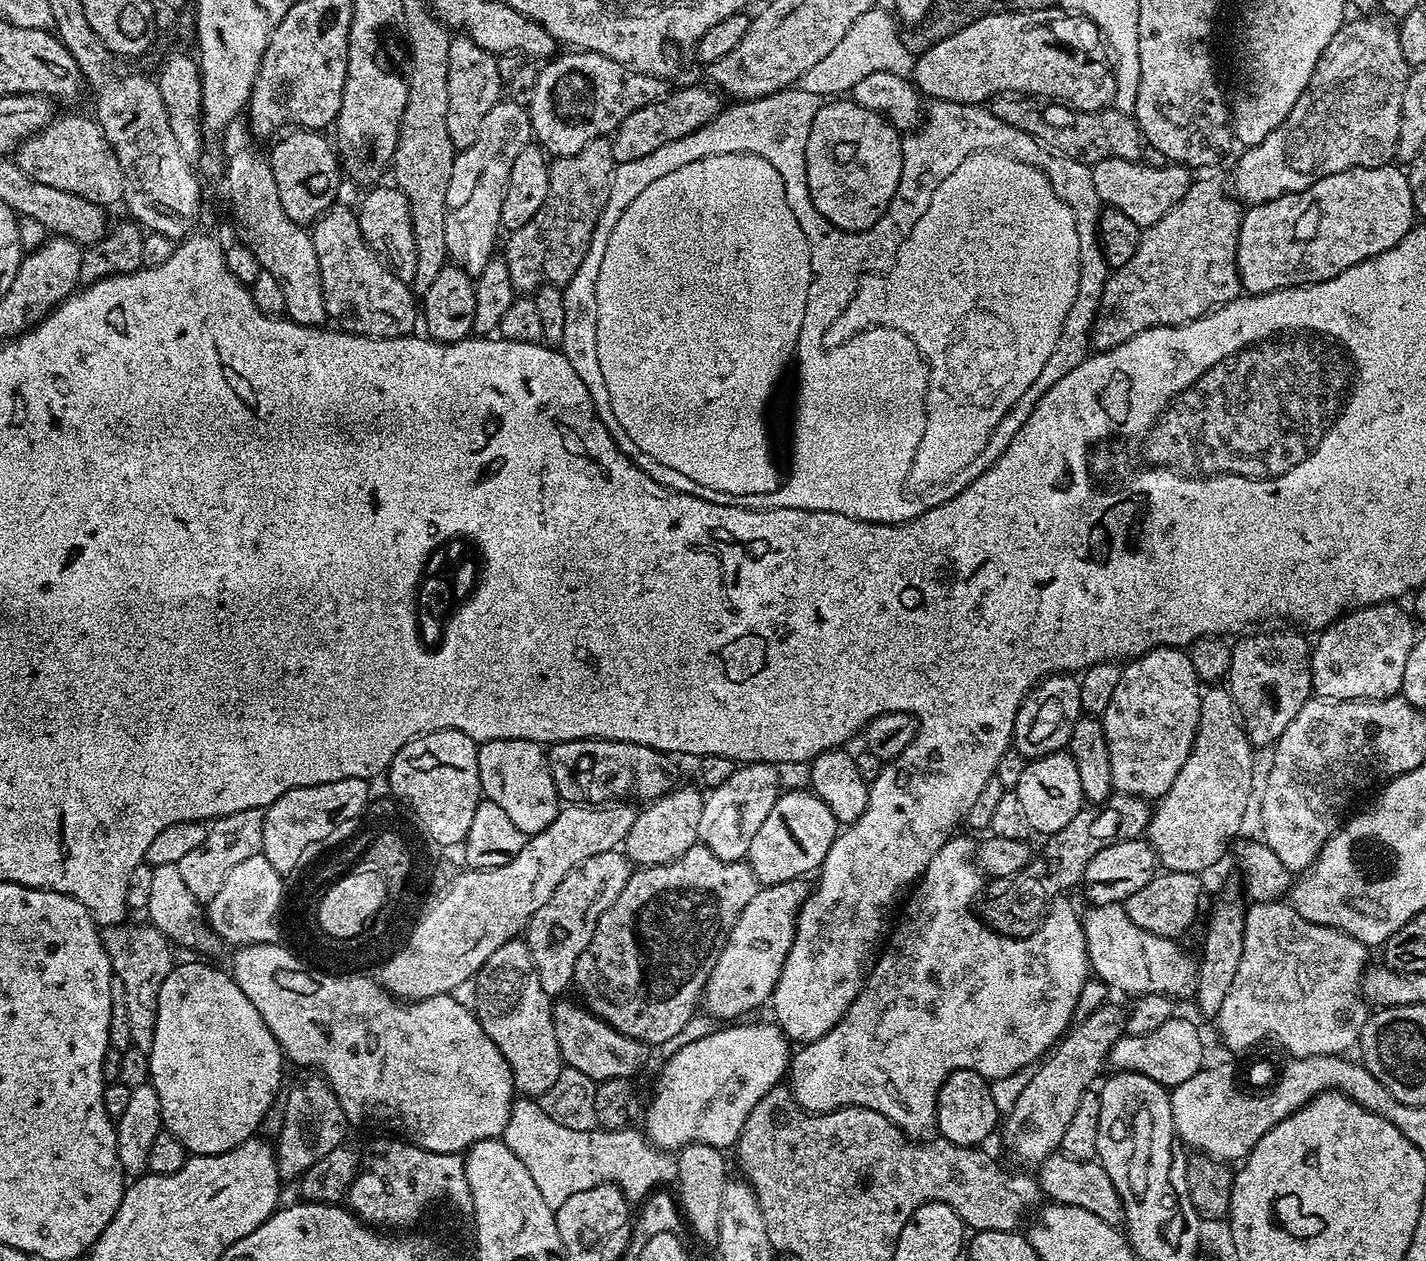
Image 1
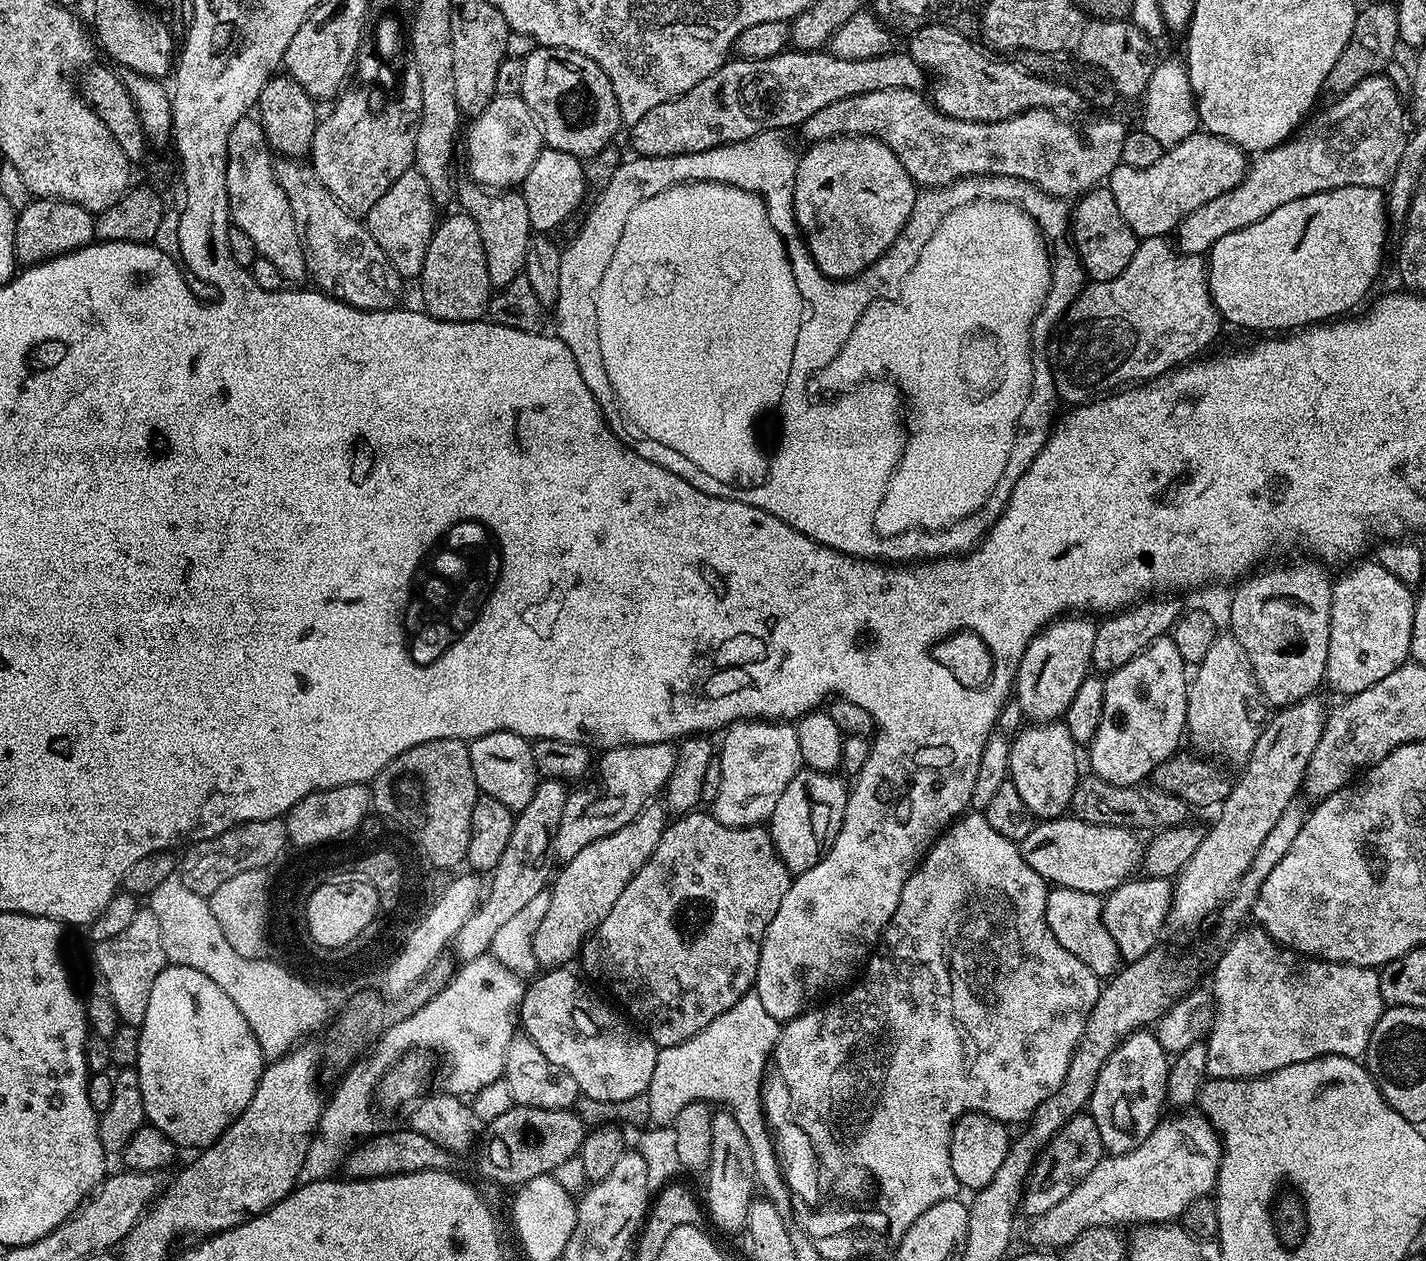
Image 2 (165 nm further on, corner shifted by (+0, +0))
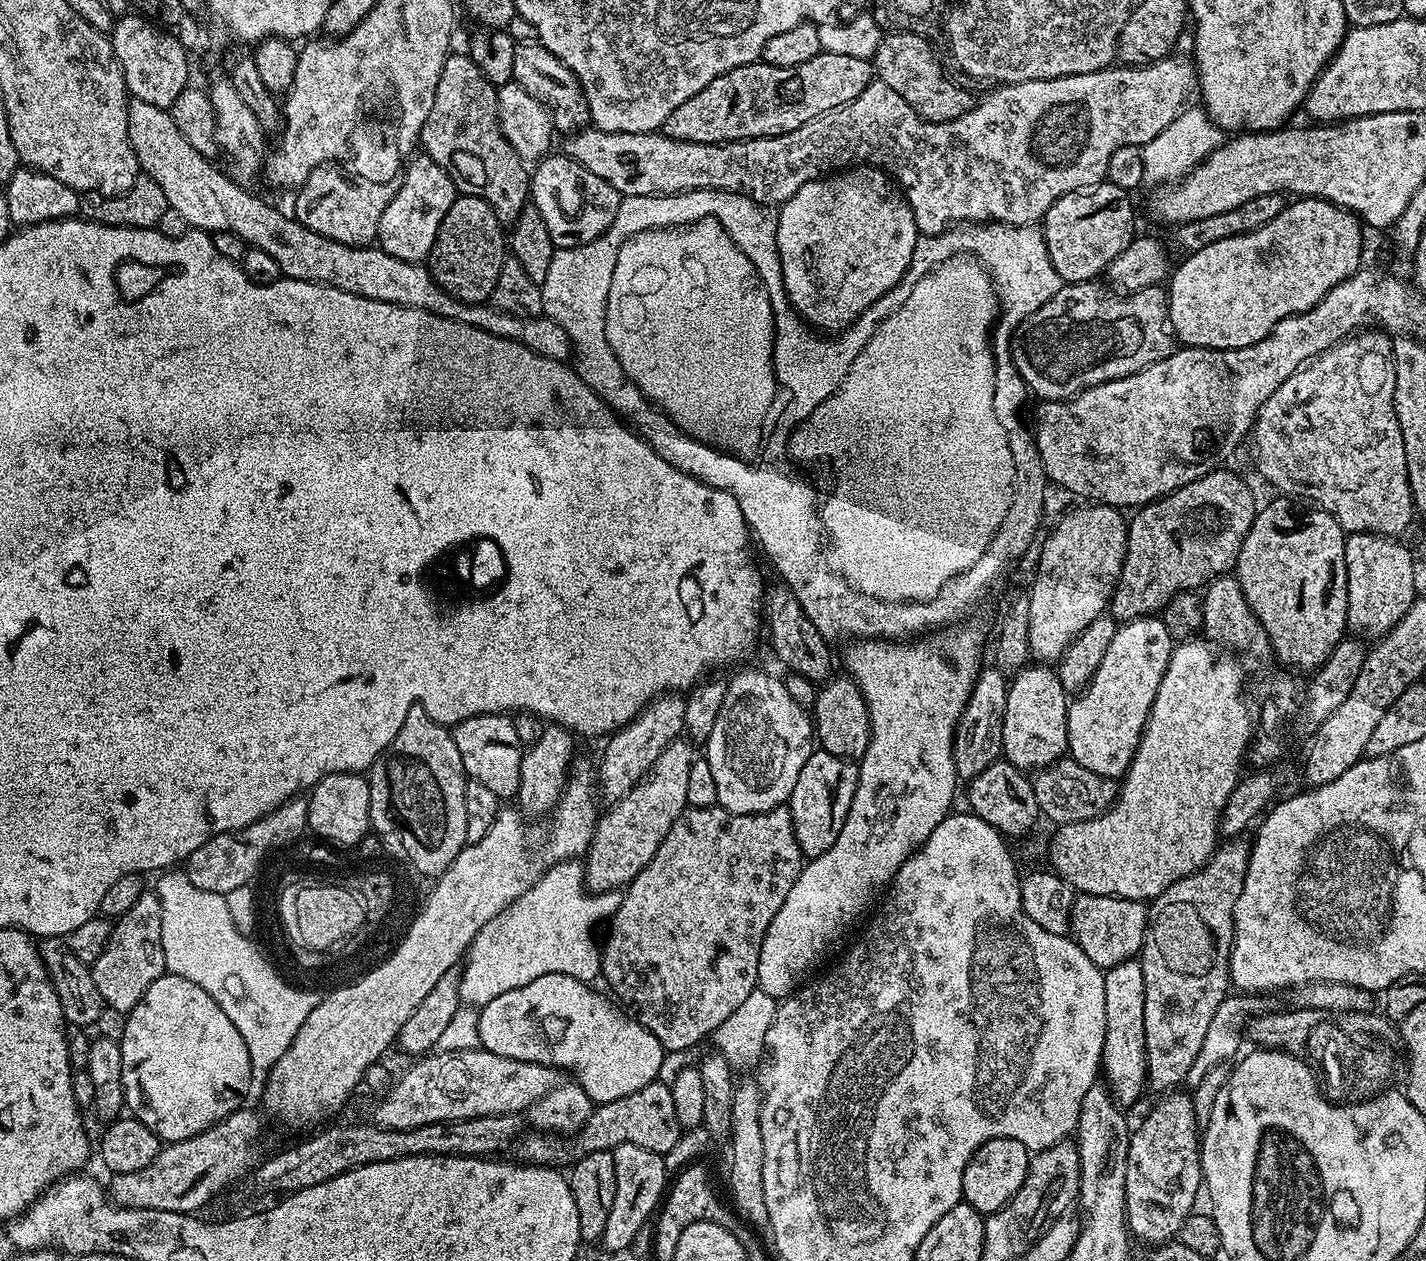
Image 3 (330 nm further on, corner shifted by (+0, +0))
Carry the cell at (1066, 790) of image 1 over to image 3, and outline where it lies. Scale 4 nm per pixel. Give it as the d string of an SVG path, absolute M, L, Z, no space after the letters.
M1036 662L1027 666L1013 678L1006 694L1006 714L1002 718L1003 759L1021 770L1039 770L1056 763L1068 752L1068 705L1070 694L1058 682L1055 667Z

